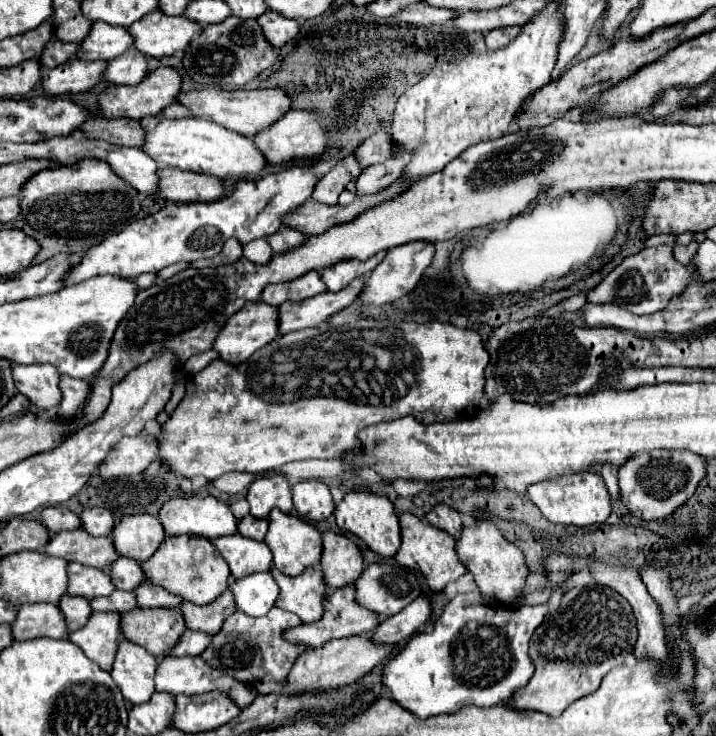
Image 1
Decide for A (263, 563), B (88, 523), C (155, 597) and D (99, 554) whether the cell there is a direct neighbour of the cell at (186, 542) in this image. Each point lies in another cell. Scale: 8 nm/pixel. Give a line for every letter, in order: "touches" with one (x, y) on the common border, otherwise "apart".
A: touches (221, 556)
B: apart
C: touches (167, 590)
D: apart

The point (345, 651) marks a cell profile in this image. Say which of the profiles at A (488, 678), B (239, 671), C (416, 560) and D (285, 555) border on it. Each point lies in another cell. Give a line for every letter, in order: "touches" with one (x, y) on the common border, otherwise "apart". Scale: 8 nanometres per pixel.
A: touches (390, 656)
B: touches (291, 668)
C: apart
D: apart

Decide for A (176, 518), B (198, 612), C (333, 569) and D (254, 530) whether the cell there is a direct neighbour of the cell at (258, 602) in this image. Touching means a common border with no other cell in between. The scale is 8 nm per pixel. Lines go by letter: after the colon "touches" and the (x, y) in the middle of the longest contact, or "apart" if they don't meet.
A: apart
B: touches (233, 598)
C: apart
D: apart

